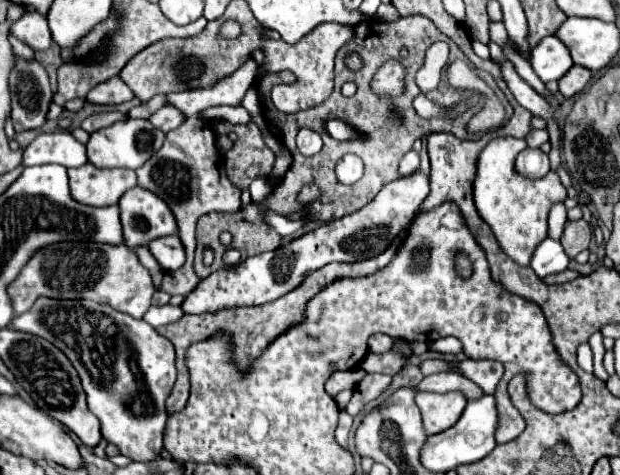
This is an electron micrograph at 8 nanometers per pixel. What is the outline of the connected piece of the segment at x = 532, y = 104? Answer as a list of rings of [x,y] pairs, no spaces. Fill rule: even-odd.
[[[497,61],[497,63],[501,67],[501,75],[503,75],[509,91],[517,99],[517,103],[523,105],[527,111],[531,111],[533,115],[539,115],[539,117],[547,119],[547,131],[551,135],[551,145],[553,145],[553,149],[549,153],[550,167],[552,171],[556,172],[561,159],[559,151],[559,127],[553,121],[553,107],[525,79],[521,79],[521,75],[515,71],[513,63],[509,63],[509,61]]]

